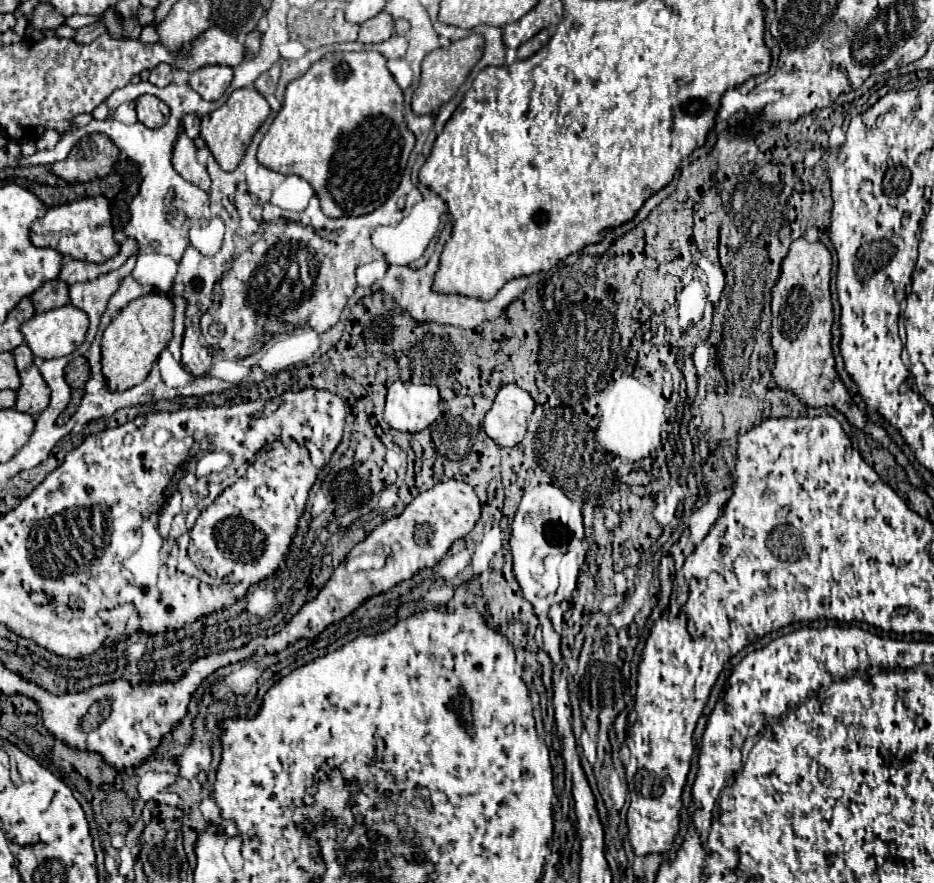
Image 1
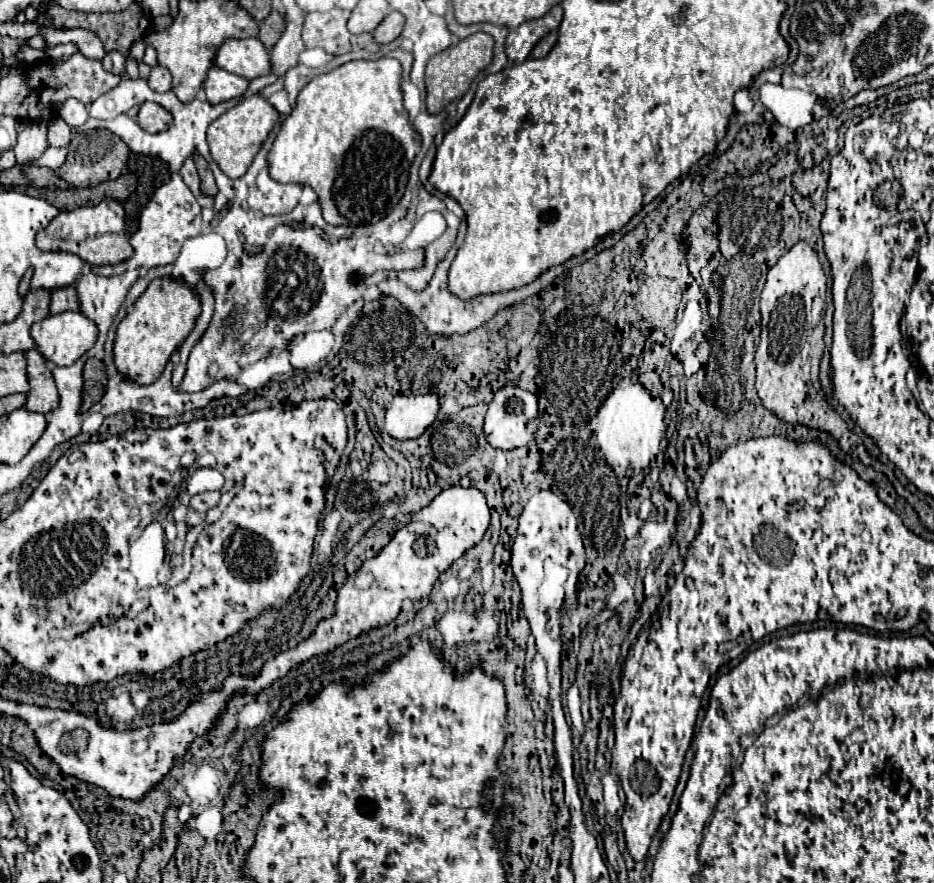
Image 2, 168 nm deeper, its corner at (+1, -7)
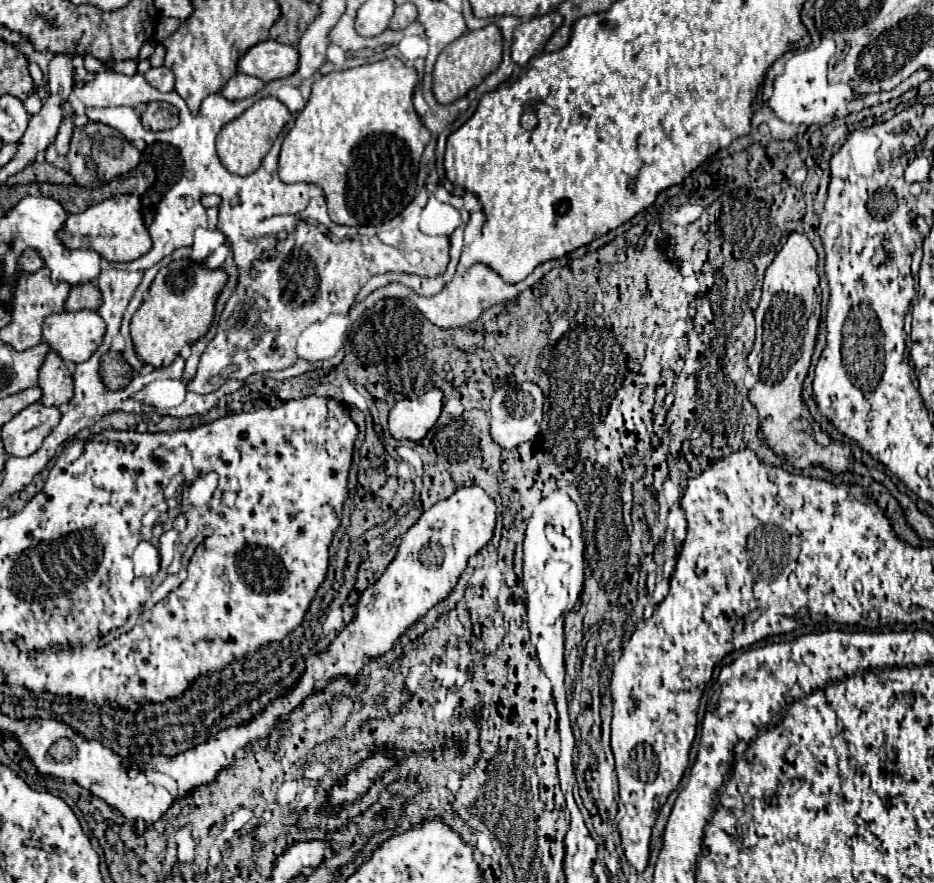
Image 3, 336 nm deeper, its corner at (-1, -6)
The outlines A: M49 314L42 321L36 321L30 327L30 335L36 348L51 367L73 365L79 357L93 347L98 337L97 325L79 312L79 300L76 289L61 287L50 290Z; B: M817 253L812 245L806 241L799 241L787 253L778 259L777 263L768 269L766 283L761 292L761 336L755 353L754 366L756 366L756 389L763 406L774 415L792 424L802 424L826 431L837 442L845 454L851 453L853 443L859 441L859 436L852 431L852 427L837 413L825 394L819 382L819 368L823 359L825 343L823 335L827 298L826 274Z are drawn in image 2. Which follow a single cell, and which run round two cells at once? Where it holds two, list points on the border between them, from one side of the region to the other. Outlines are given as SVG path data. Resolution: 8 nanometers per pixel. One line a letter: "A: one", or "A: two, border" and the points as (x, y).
A: two, border (78, 312), (76, 310), (64, 310), (50, 314)
B: one

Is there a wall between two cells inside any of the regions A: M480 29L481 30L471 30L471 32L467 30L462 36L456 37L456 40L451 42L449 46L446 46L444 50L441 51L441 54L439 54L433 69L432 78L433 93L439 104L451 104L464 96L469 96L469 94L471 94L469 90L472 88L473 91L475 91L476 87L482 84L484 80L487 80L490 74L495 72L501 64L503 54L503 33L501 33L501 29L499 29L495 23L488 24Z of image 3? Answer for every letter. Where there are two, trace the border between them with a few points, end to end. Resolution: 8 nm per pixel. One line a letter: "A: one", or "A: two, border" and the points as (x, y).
A: one

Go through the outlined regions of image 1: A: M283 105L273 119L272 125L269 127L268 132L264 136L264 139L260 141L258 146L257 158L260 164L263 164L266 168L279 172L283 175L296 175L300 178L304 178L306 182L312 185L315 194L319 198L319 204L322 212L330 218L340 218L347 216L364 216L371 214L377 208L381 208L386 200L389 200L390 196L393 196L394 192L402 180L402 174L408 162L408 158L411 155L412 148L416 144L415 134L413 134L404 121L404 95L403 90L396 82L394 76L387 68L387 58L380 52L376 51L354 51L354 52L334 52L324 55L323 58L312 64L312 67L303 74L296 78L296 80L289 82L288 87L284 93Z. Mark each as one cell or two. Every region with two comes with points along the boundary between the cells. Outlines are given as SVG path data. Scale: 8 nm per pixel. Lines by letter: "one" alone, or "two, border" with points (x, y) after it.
A: one

